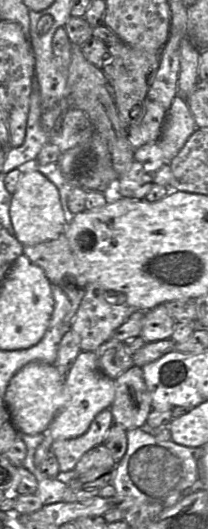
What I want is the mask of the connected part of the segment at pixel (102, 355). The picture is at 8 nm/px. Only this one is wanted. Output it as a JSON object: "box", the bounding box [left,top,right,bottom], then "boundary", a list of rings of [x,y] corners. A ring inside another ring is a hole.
{"box":[95,338,134,380],"boundary":[[[111,338],[100,345],[95,354],[101,372],[113,380],[134,366],[132,356],[125,351],[123,343],[116,339]]]}

